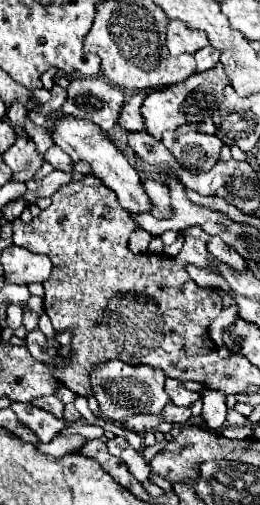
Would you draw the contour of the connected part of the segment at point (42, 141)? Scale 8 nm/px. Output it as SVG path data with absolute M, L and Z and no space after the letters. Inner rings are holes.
M26 118L26 124L24 124L24 132L32 136L32 140L34 140L34 144L36 144L36 150L38 150L40 154L46 154L46 150L48 150L50 146L54 146L54 140L50 140L50 130L46 130L44 126L36 126L36 124L30 122L28 118Z

